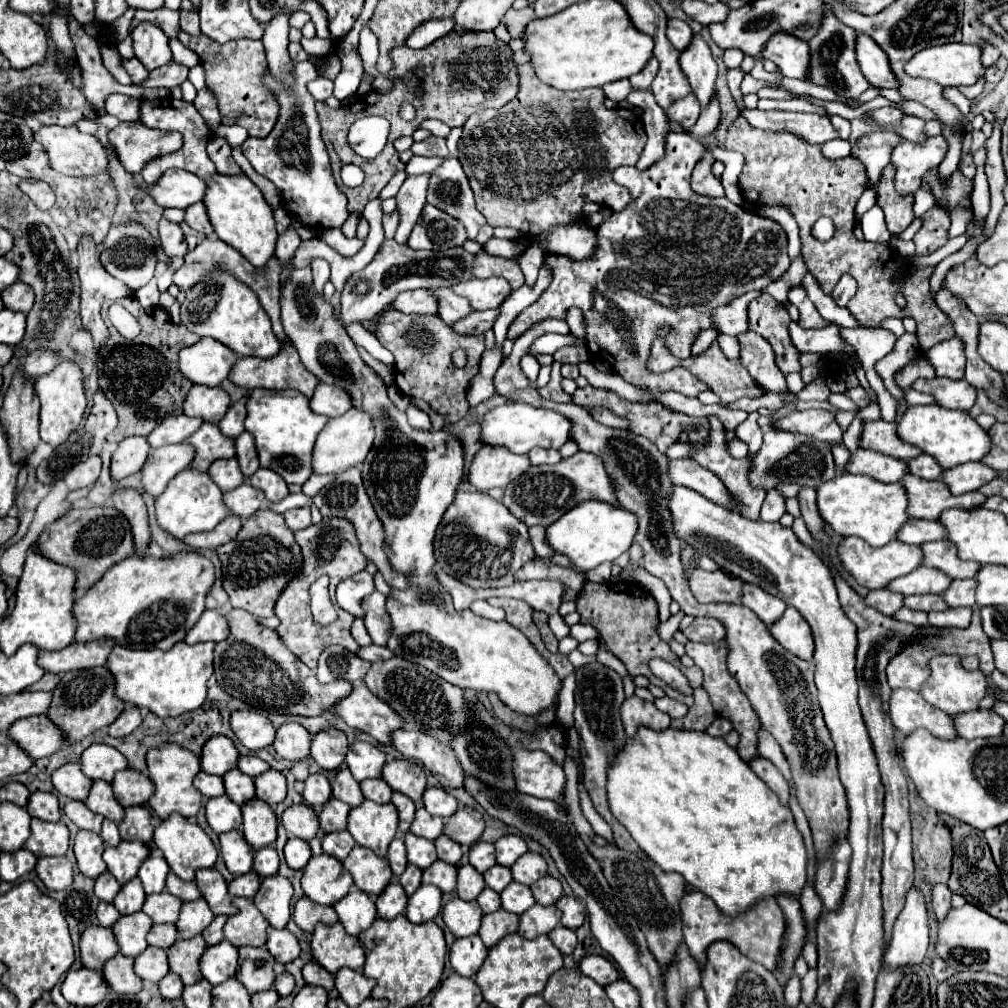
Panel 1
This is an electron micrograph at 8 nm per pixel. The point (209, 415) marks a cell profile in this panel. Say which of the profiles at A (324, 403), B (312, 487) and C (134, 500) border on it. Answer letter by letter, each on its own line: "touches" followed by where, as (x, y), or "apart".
A: apart
B: apart
C: apart

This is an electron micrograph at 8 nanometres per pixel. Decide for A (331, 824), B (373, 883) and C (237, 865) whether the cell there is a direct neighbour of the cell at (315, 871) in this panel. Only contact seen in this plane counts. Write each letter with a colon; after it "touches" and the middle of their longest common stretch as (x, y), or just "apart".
A: apart
B: touches (349, 873)
C: apart

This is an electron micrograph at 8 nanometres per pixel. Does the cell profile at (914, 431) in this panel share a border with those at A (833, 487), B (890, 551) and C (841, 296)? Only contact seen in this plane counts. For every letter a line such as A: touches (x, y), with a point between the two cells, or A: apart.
A: apart
B: apart
C: apart

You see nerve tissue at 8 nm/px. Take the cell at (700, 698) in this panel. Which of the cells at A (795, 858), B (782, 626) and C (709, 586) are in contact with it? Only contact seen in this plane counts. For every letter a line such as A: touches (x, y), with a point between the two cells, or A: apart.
A: touches (687, 729)
B: apart
C: apart

